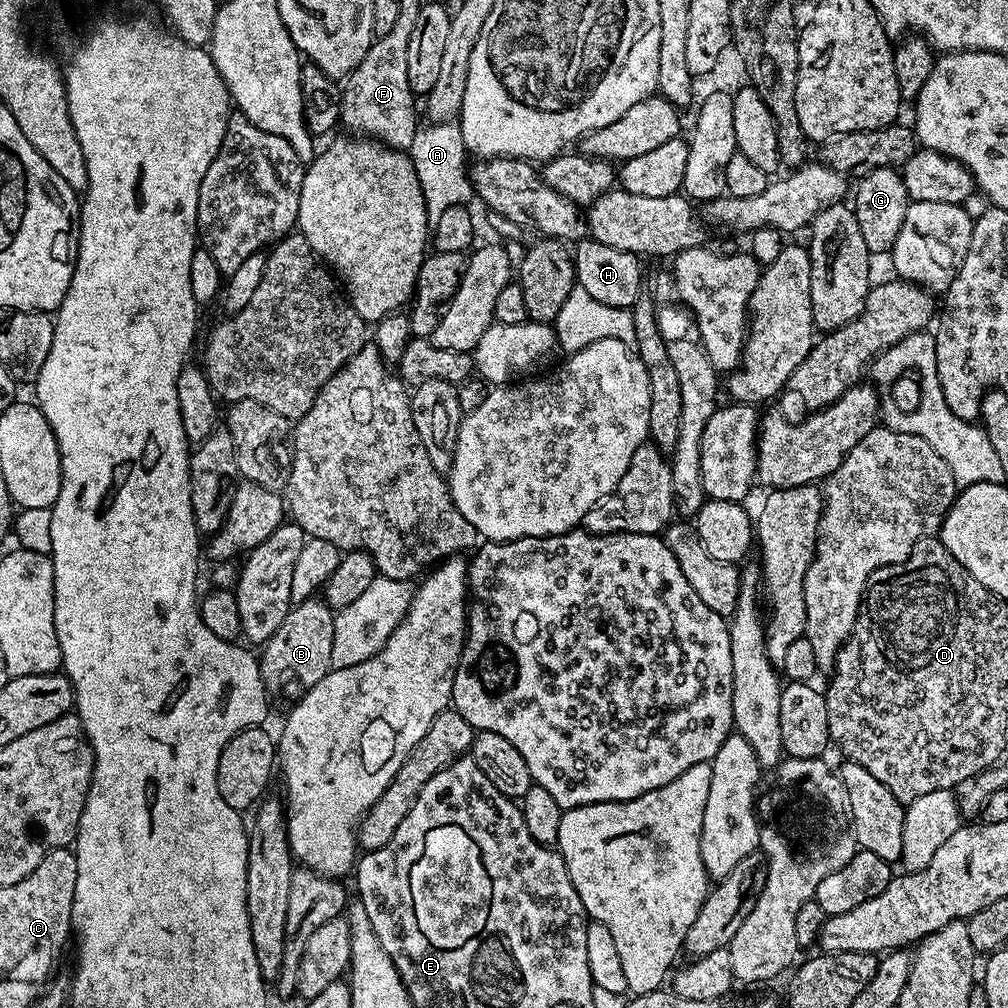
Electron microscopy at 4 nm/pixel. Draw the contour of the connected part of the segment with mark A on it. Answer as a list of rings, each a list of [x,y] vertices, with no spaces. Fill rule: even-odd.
[[[428,122],[417,127],[414,134],[414,142],[410,149],[412,158],[412,165],[418,174],[418,182],[422,186],[422,194],[426,202],[426,214],[428,215],[429,225],[436,224],[438,217],[450,210],[450,206],[458,206],[459,204],[467,205],[468,199],[473,199],[474,193],[472,191],[472,182],[470,179],[470,170],[468,161],[466,162],[466,149],[464,146],[464,139],[462,138],[462,130],[459,123],[456,122]]]

